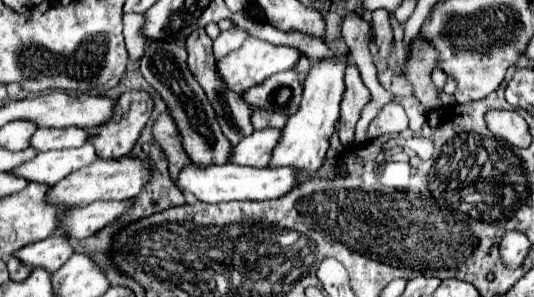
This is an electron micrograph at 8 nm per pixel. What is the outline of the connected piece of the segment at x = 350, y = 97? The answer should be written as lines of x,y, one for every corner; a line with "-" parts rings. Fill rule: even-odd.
349,64
345,70
345,94
341,100
341,128
339,138
343,146
353,144
355,138
355,124
361,116
363,106
371,100
367,86
363,84
359,70
355,64

